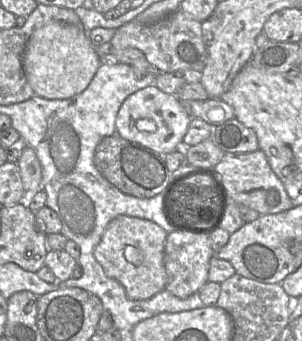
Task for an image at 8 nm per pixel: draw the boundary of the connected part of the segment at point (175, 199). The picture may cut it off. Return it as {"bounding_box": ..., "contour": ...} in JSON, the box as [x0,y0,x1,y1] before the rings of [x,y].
{"bounding_box":[163,175,223,230],"contour":[[[193,175],[178,182],[172,182],[165,189],[163,212],[167,221],[191,229],[209,230],[218,222],[223,198],[216,190],[216,181],[207,175]]]}

